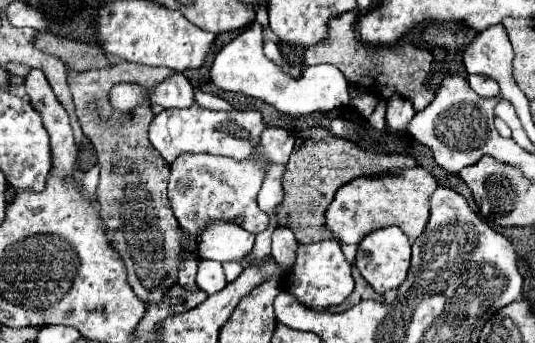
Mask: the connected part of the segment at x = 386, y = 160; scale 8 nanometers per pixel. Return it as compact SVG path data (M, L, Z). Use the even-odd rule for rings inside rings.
M320 127L310 129L308 137L304 139L304 131L296 135L294 151L286 163L282 189L284 189L284 201L276 209L276 217L280 225L290 227L296 235L298 243L314 243L322 239L332 239L332 235L324 229L324 213L334 197L334 193L348 181L362 177L362 175L376 175L386 173L392 169L402 167L414 167L416 161L408 155L396 155L396 153L372 153L366 151L352 141L346 141L342 137L334 137L330 131L324 131Z

